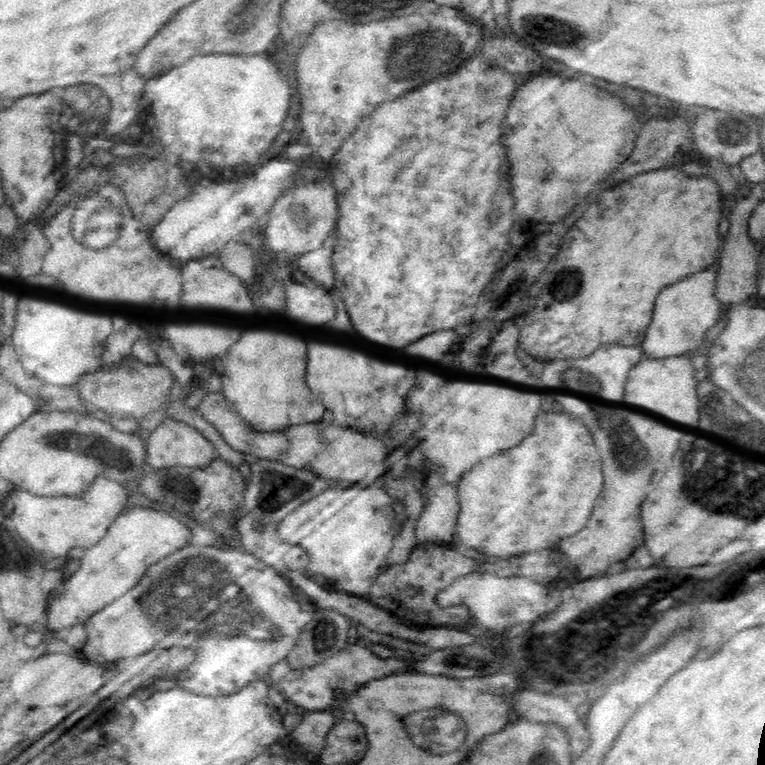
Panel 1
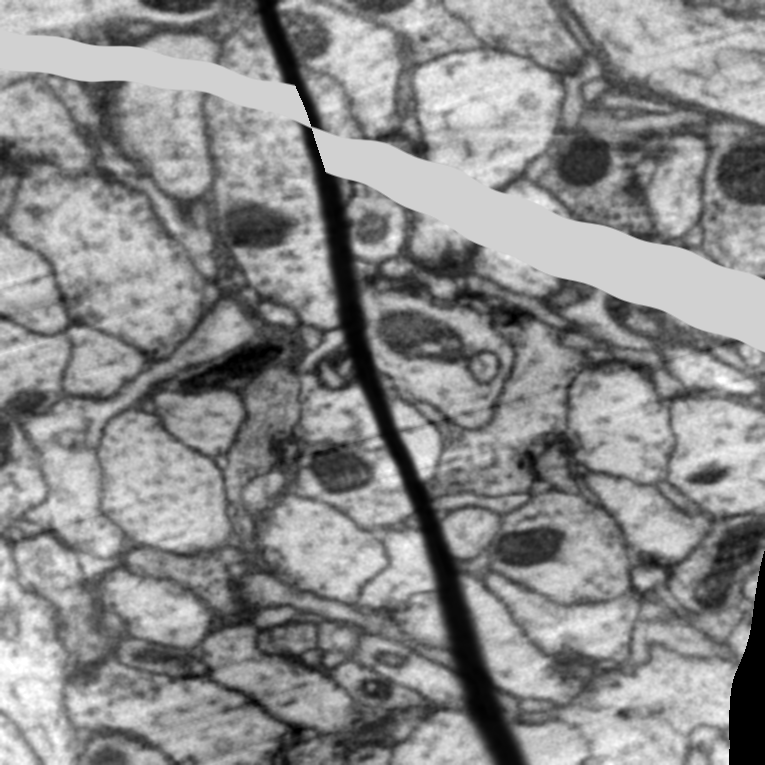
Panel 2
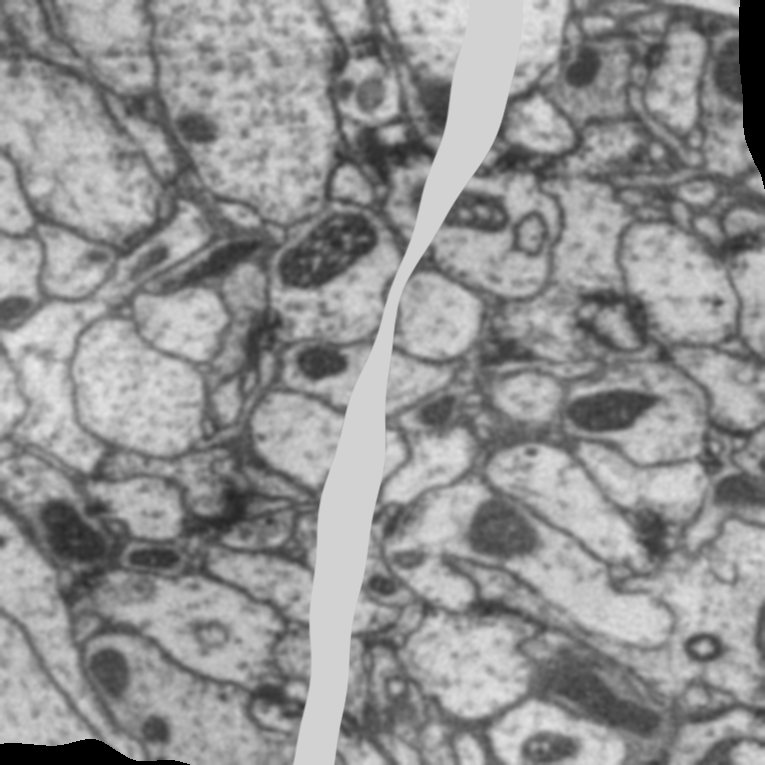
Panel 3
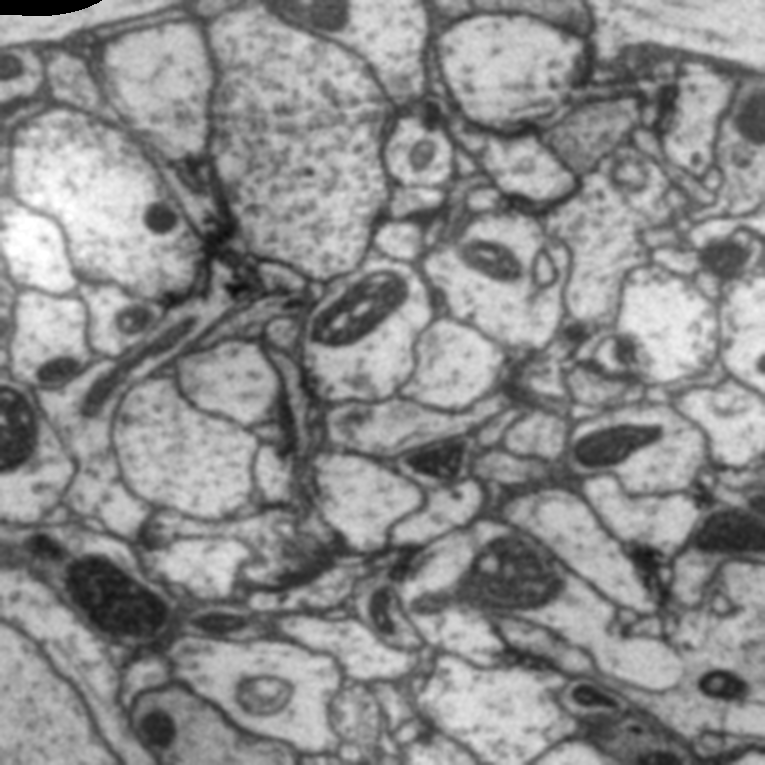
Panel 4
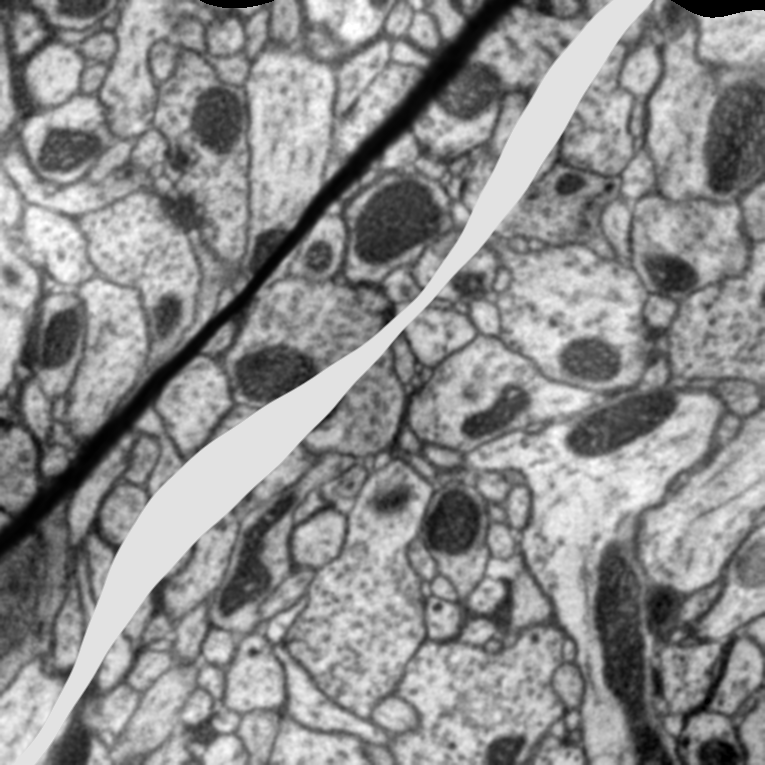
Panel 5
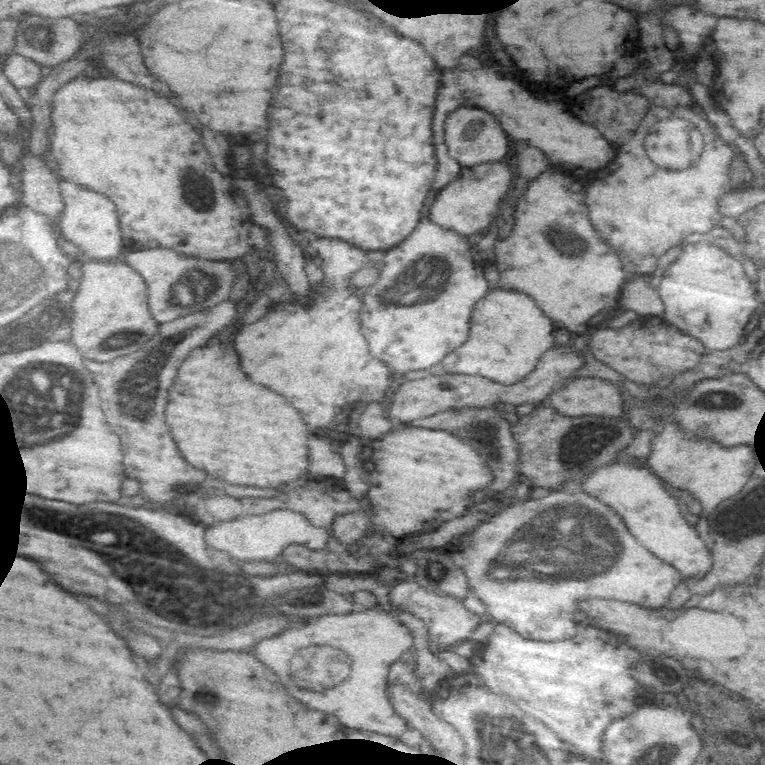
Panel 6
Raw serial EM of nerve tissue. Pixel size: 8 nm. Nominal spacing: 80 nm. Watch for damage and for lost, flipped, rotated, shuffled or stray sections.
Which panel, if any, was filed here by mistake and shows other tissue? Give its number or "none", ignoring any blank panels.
5

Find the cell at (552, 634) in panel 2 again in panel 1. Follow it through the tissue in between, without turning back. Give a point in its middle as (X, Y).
(52, 526)

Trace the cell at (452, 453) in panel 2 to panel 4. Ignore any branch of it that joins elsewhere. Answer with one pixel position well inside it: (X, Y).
(602, 225)

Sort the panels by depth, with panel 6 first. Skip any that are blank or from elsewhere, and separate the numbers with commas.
6, 1, 4, 3, 2

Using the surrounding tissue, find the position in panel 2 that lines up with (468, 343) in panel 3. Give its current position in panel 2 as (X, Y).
(426, 473)

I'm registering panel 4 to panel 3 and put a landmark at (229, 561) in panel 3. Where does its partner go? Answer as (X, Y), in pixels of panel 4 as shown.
(283, 622)

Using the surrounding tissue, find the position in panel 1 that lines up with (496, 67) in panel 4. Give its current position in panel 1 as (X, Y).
(236, 113)

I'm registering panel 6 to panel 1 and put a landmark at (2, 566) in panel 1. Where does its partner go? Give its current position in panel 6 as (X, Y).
(758, 522)

